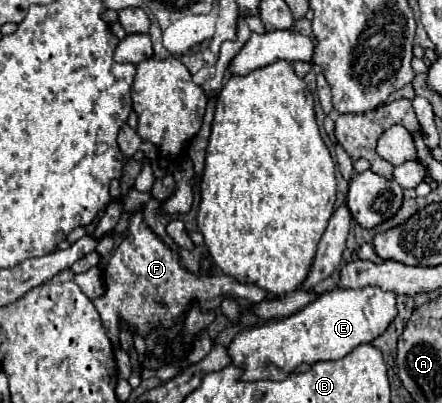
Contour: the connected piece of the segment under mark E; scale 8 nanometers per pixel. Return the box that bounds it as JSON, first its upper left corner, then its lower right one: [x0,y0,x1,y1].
[228,286,396,380]

